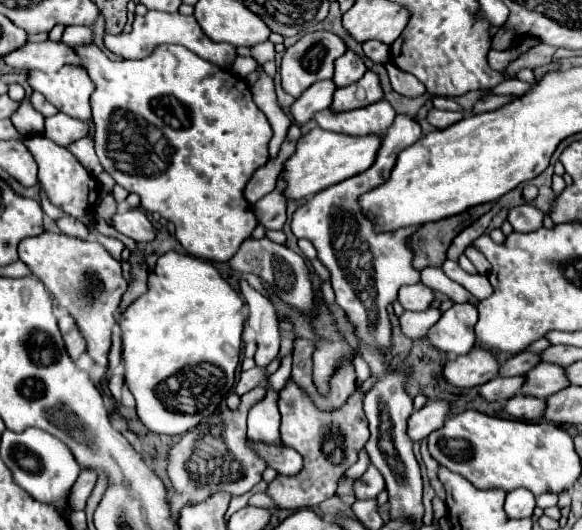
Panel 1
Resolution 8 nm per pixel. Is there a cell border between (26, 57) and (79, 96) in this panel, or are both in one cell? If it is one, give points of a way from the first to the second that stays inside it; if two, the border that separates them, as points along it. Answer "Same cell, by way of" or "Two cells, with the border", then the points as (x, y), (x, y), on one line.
Two cells, with the border (28, 72), (38, 70), (43, 71), (44, 73), (53, 73), (58, 72), (62, 67), (65, 67), (66, 65), (75, 65), (76, 67), (85, 68)

